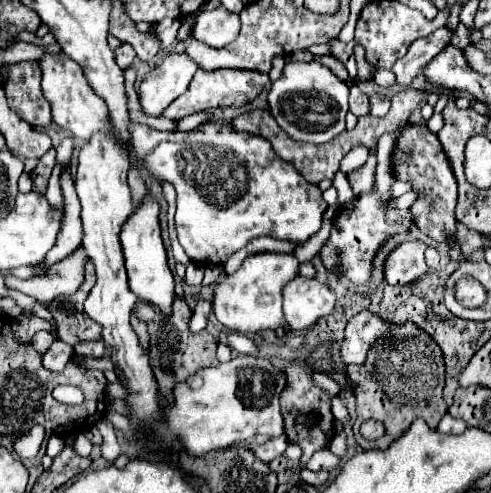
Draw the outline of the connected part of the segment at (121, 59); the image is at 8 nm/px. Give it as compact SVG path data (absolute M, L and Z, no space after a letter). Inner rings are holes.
M121 43L117 49L115 49L115 61L121 69L127 69L135 59L135 49L129 45L129 43Z

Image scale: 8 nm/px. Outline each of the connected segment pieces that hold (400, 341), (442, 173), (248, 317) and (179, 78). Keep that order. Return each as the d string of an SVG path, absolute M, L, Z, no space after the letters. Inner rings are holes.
M393 323L389 335L373 345L365 365L345 365L345 375L355 383L355 425L353 433L357 443L367 449L387 449L415 419L425 419L431 429L437 429L441 417L447 413L447 405L441 397L445 385L445 363L439 345L413 323ZM375 419L385 425L385 435L377 441L367 441L359 433L363 421Z
M407 123L407 127L401 131L401 137L397 137L397 149L393 149L393 175L397 181L411 183L413 191L417 193L417 199L409 209L415 225L427 237L439 243L445 241L447 233L457 243L457 219L455 219L457 179L453 177L449 159L445 157L445 151L441 149L437 135L431 133L425 123L423 125Z
M255 253L249 255L243 265L233 273L227 275L217 287L215 287L215 297L213 297L213 313L217 317L217 321L227 327L229 331L239 331L241 335L253 337L255 333L263 331L263 329L277 329L277 327L287 327L285 325L285 317L283 317L283 309L281 309L281 291L283 287L293 281L299 275L299 261L293 253Z
M185 53L167 55L139 85L139 105L145 115L161 115L179 95L183 95L197 71Z

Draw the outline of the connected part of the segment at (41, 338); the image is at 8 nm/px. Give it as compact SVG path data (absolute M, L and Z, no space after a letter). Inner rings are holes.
M37 331L31 345L33 345L33 349L37 349L37 353L45 355L45 351L51 347L53 341L55 341L55 337L49 331Z

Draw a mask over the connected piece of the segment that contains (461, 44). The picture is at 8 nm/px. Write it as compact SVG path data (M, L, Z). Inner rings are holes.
M459 23L459 27L457 27L455 33L453 33L451 43L453 43L455 47L459 47L459 49L465 49L465 47L471 43L471 39L469 39L469 27L465 27L463 23Z

